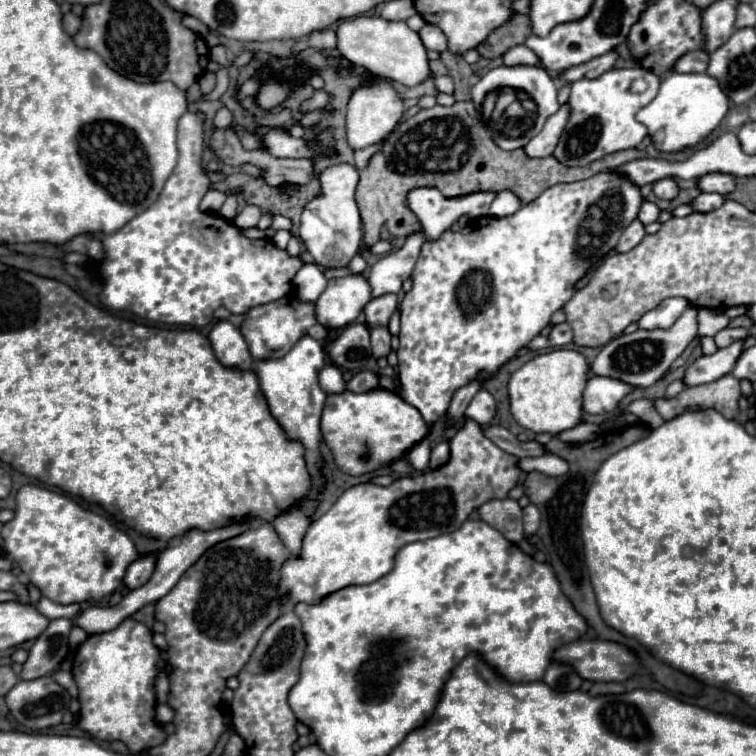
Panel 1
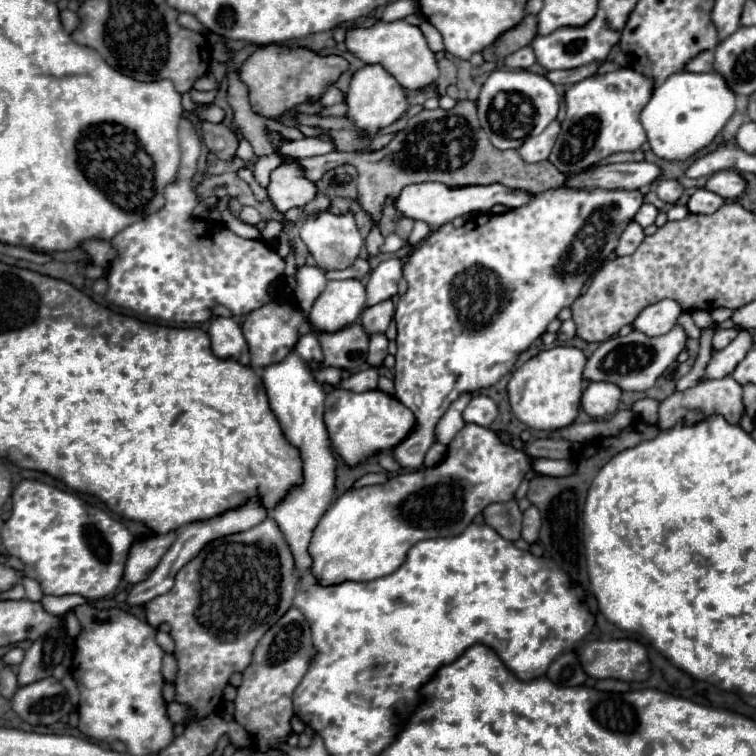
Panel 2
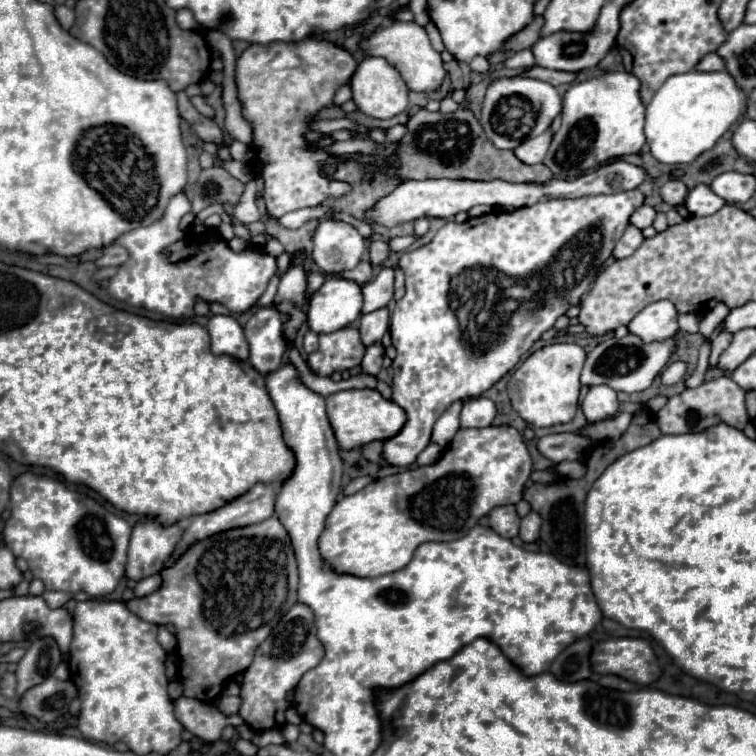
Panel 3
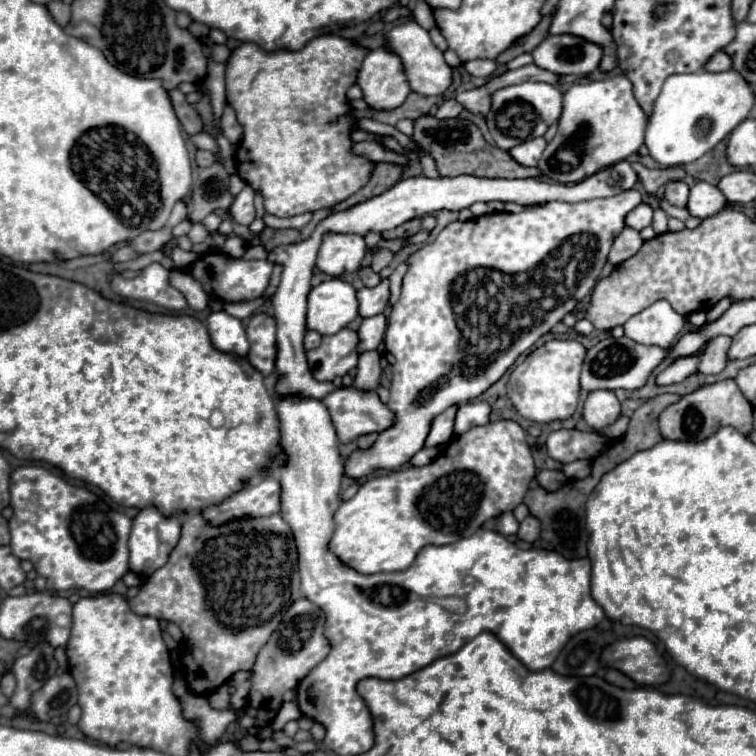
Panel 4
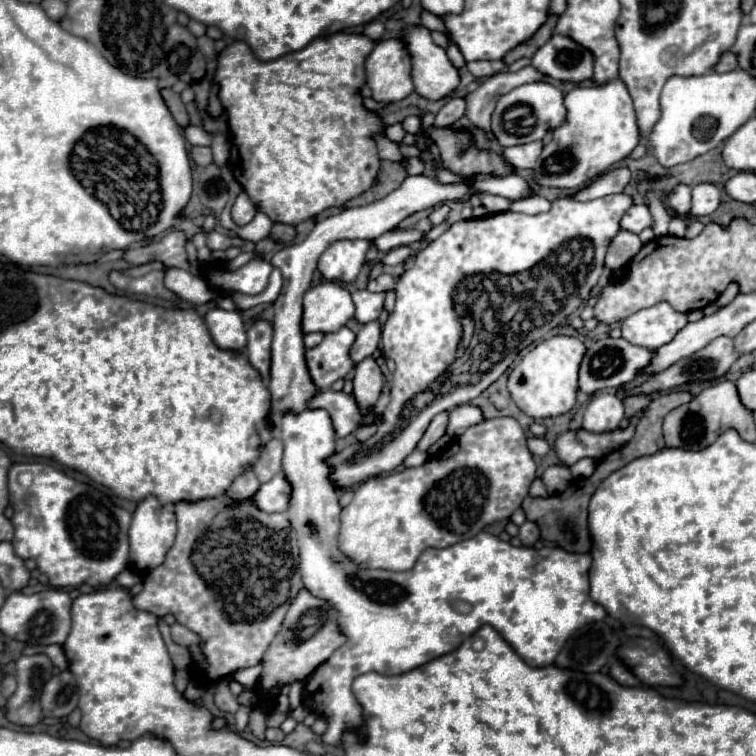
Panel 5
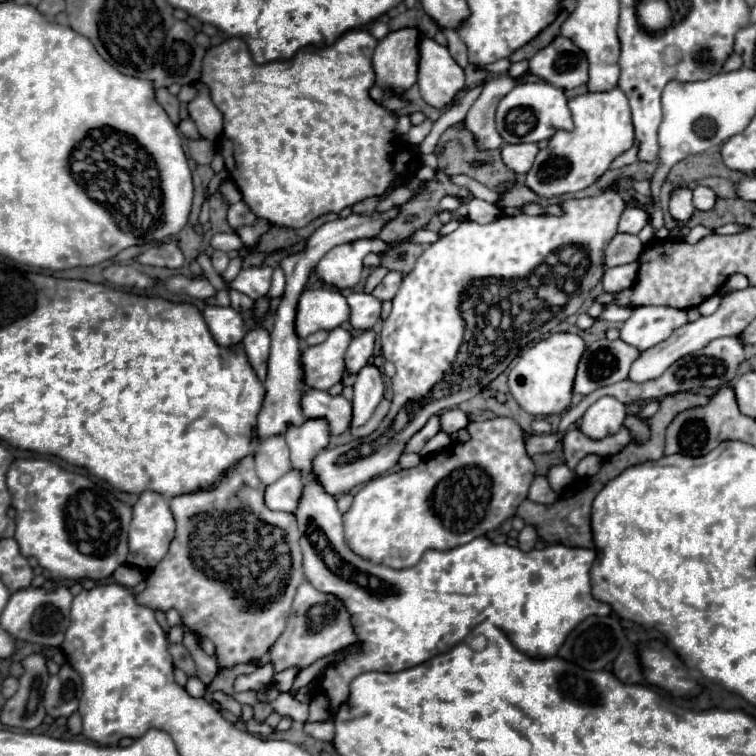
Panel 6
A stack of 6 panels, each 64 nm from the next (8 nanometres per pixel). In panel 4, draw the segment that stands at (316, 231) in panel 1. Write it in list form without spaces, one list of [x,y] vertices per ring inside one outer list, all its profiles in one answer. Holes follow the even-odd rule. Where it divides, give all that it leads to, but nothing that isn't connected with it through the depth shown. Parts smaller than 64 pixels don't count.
[[[326,234],[320,250],[316,268],[328,276],[346,276],[360,270],[366,244],[356,234]]]

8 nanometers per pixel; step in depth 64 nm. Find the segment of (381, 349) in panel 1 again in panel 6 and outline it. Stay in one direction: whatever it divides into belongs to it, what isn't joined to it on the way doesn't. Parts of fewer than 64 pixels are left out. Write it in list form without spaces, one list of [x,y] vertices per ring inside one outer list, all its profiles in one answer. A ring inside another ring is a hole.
[[[364,366],[356,374],[350,426],[362,426],[370,420],[378,402],[382,400],[382,392],[384,392],[384,382],[380,370],[376,366]]]

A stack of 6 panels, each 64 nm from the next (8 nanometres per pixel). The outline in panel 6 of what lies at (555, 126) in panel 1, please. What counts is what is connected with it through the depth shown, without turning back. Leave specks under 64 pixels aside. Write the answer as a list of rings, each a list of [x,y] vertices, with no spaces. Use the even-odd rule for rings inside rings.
[[[504,144],[502,162],[516,174],[526,174],[538,154],[538,144]]]

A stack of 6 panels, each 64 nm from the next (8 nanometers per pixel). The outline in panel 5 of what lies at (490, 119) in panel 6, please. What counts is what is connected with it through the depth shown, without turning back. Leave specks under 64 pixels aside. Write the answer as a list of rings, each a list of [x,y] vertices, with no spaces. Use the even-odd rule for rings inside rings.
[[[526,66],[520,72],[504,70],[504,72],[498,72],[494,76],[490,76],[474,92],[466,94],[466,100],[468,100],[466,116],[468,116],[468,120],[476,128],[484,130],[486,134],[492,134],[490,118],[492,118],[492,112],[494,112],[494,106],[496,106],[498,98],[508,94],[516,86],[522,86],[526,82],[536,82],[540,78],[542,78],[542,74],[538,74],[532,66]]]

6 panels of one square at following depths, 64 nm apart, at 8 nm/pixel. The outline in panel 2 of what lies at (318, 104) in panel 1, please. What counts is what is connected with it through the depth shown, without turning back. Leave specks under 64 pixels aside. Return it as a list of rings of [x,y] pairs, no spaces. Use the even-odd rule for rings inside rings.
[[[332,86],[332,88],[328,88],[326,92],[324,92],[324,96],[322,96],[322,104],[324,106],[332,106],[332,104],[338,104],[338,102],[342,102],[344,100],[344,92],[340,90],[340,88],[336,88],[336,86]]]

